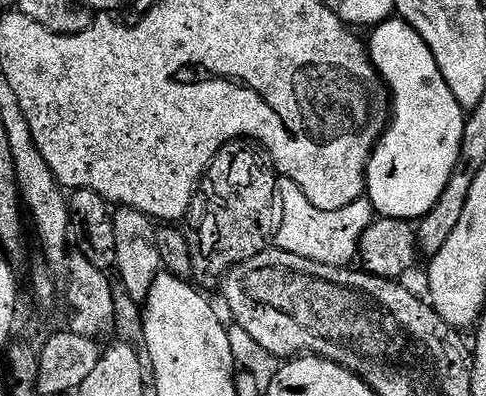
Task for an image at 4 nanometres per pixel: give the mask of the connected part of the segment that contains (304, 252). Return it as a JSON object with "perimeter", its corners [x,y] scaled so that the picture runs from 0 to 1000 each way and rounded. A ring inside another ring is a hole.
{"perimeter":[[[576,449],[574,495],[582,520],[582,545],[578,578],[564,611],[572,631],[679,674],[714,674],[733,662],[739,611],[751,578],[759,578],[767,558],[761,503],[753,497],[737,503],[726,508],[726,518],[710,518],[710,528],[691,533],[652,528],[652,518],[644,518],[644,508],[636,508],[636,497],[628,497],[628,487],[619,487],[619,477],[603,467],[603,457],[586,449]]]}

